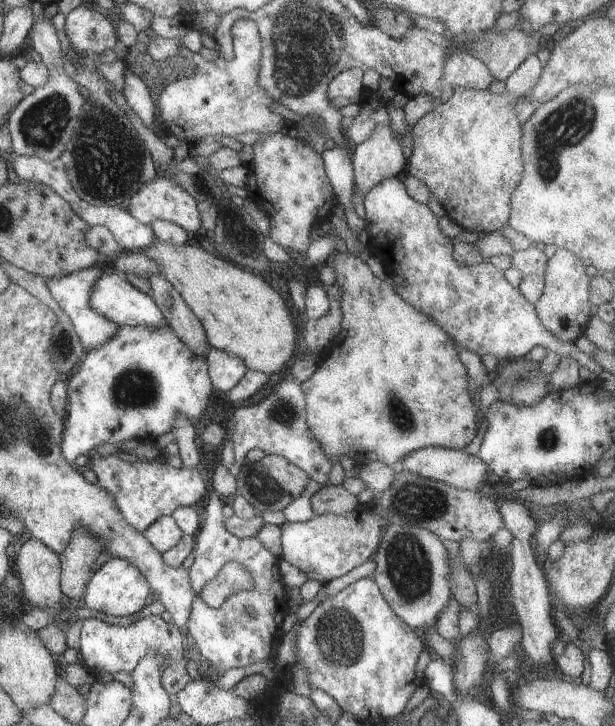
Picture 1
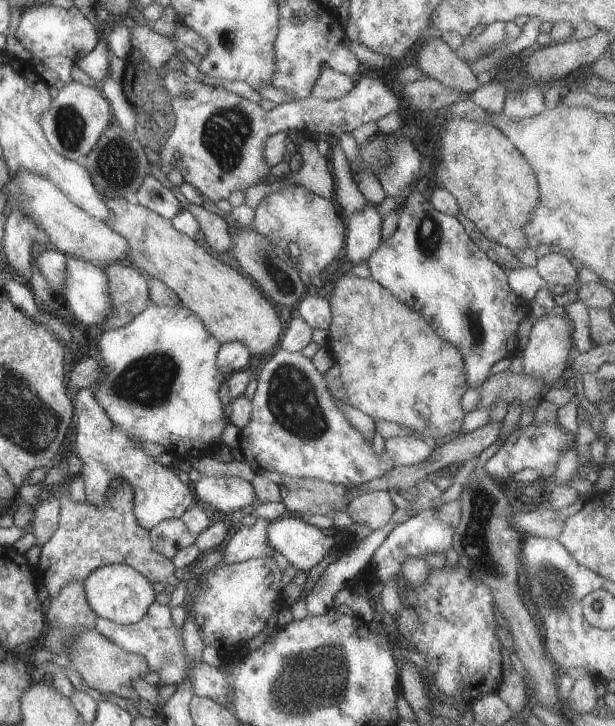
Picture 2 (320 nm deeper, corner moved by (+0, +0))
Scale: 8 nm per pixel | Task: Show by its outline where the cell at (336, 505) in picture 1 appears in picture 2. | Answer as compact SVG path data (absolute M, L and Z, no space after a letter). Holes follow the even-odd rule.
M368 491L356 494L345 511L354 523L378 530L387 524L396 509L388 491Z

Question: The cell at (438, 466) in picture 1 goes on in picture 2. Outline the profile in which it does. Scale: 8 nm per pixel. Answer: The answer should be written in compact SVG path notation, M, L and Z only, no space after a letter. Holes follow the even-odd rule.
M415 436L390 437L385 440L386 458L394 466L408 466L424 462L434 450L434 443Z

